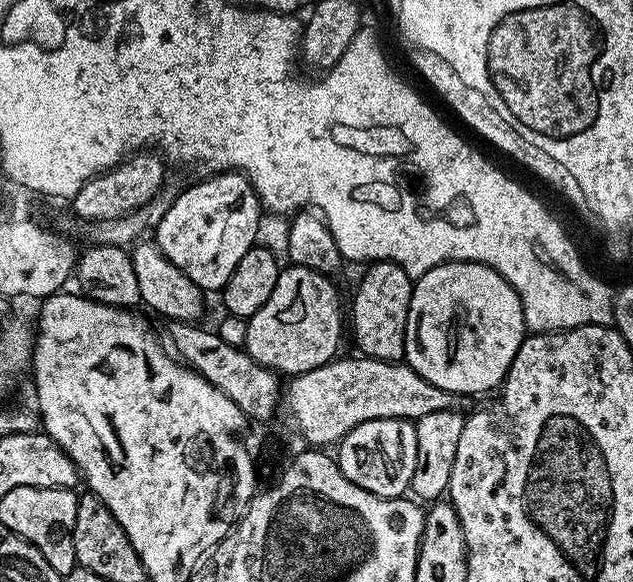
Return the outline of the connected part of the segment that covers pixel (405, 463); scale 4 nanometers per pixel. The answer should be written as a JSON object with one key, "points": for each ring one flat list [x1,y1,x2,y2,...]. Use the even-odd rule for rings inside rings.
{"points":[[406,419,369,420,349,431,338,442,339,469,357,487,375,497,401,497,411,488,413,467,417,467,417,431,415,422]]}

